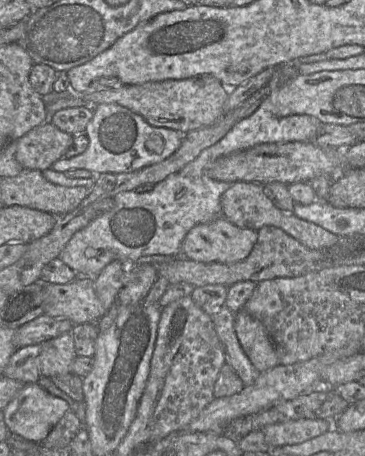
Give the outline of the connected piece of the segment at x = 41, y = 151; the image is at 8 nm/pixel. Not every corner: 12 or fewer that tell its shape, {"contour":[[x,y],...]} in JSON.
{"contour":[[45,122],[16,140],[25,170],[64,157],[71,134]]}

